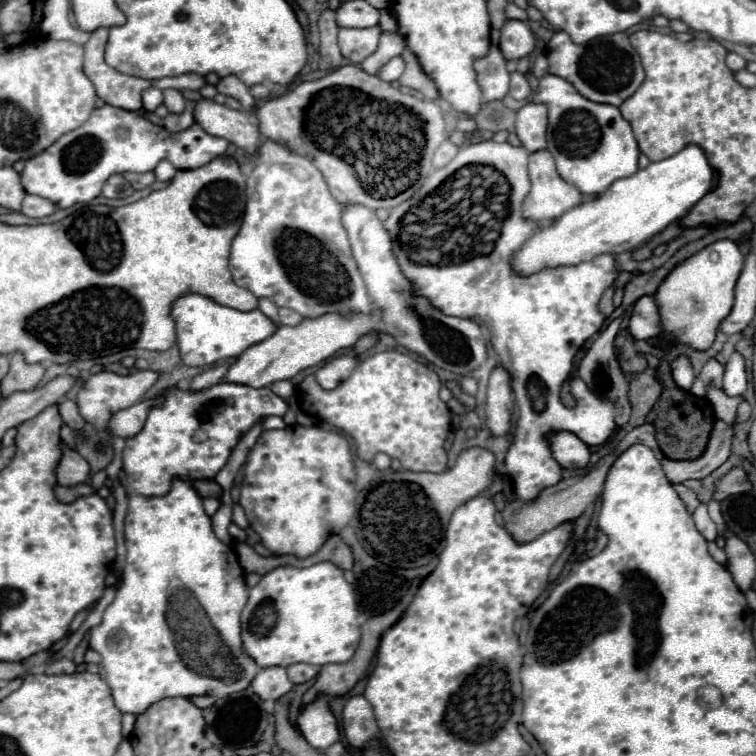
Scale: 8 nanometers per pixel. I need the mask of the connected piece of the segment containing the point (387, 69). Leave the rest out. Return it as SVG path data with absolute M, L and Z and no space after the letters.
M396 56L396 58L392 58L392 60L378 72L378 76L384 78L386 82L396 82L396 80L402 76L404 68L406 68L404 58L402 58L402 56Z

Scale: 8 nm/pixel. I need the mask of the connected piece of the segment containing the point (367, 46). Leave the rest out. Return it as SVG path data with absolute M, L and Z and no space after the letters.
M380 26L374 28L340 28L338 42L342 56L350 62L362 62L378 48L378 38L382 30Z

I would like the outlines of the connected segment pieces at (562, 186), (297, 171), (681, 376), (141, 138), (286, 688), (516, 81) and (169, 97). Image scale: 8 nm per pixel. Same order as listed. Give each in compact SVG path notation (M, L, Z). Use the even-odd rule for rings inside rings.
M548 150L530 154L530 182L532 190L524 200L524 218L534 222L556 220L584 200L582 192L556 172Z
M266 140L260 148L260 156L256 158L256 164L252 168L252 172L248 174L248 180L246 180L246 212L244 212L244 220L242 220L242 226L240 226L240 234L236 234L234 242L232 242L232 254L230 254L230 272L232 272L232 278L238 286L250 290L254 296L258 298L270 298L276 306L286 306L290 310L296 310L298 314L302 314L304 318L318 318L318 316L324 316L328 312L336 312L336 314L342 314L342 316L354 316L354 314L372 314L374 312L374 306L372 306L372 300L368 296L368 290L366 290L366 284L360 276L360 270L352 258L352 250L350 250L350 242L348 242L348 234L346 234L346 228L342 226L342 212L344 212L344 204L340 204L332 194L330 194L330 188L324 180L324 176L320 174L320 170L316 170L316 166L312 166L312 162L304 156L296 156L288 150L284 150L280 144L272 142L272 140Z
M678 356L670 362L670 368L672 368L672 378L674 378L674 384L680 388L680 390L690 390L692 384L694 384L694 378L696 378L696 372L692 368L692 362L688 356Z
M102 106L76 130L58 138L38 156L26 160L22 170L22 186L26 192L42 196L54 202L58 208L70 208L78 202L90 202L100 196L104 182L112 174L122 172L148 172L156 164L168 158L180 170L192 170L218 158L228 148L228 142L218 136L210 136L192 126L178 134L166 134L164 128L152 124L144 114L132 114L128 110L116 110L114 106Z
M270 666L262 668L258 676L252 680L252 690L262 698L262 700L278 700L286 692L290 692L294 684L286 676L286 668L282 666Z
M514 72L512 80L510 80L510 96L516 98L516 100L524 100L530 94L532 94L532 90L530 90L530 84L528 84L526 76L520 74L520 72Z
M164 90L164 106L168 108L168 112L180 114L186 108L186 100L178 90Z

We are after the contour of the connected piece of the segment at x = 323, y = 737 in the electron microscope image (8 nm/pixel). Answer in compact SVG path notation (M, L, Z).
M320 694L316 702L302 708L298 718L298 728L302 730L304 738L318 750L324 750L334 742L338 742L340 730L334 714L328 708L328 696Z

